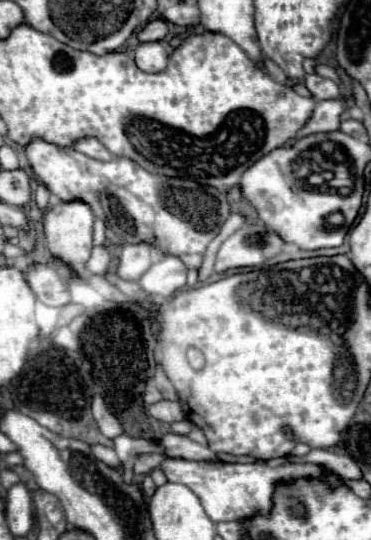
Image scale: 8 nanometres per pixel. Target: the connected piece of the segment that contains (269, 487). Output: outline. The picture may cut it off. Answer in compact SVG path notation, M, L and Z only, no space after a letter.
M167 457L161 461L159 469L165 473L169 483L187 485L201 501L203 509L211 521L241 521L255 511L267 513L271 509L273 485L277 481L291 481L293 477L319 477L321 467L313 463L287 463L271 469L261 463L223 463L223 461L187 461Z

